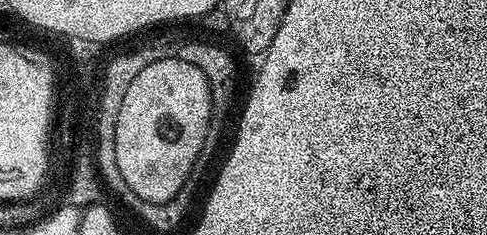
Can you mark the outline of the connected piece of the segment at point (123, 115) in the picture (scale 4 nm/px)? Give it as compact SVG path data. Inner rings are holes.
M159 56L155 63L148 64L148 68L144 68L144 72L136 76L136 80L132 80L128 92L124 94L119 118L116 120L115 154L124 182L141 200L164 205L166 201L172 200L180 192L181 186L190 179L193 166L204 148L211 101L210 85L204 72L200 72L200 68L188 64L180 56Z

